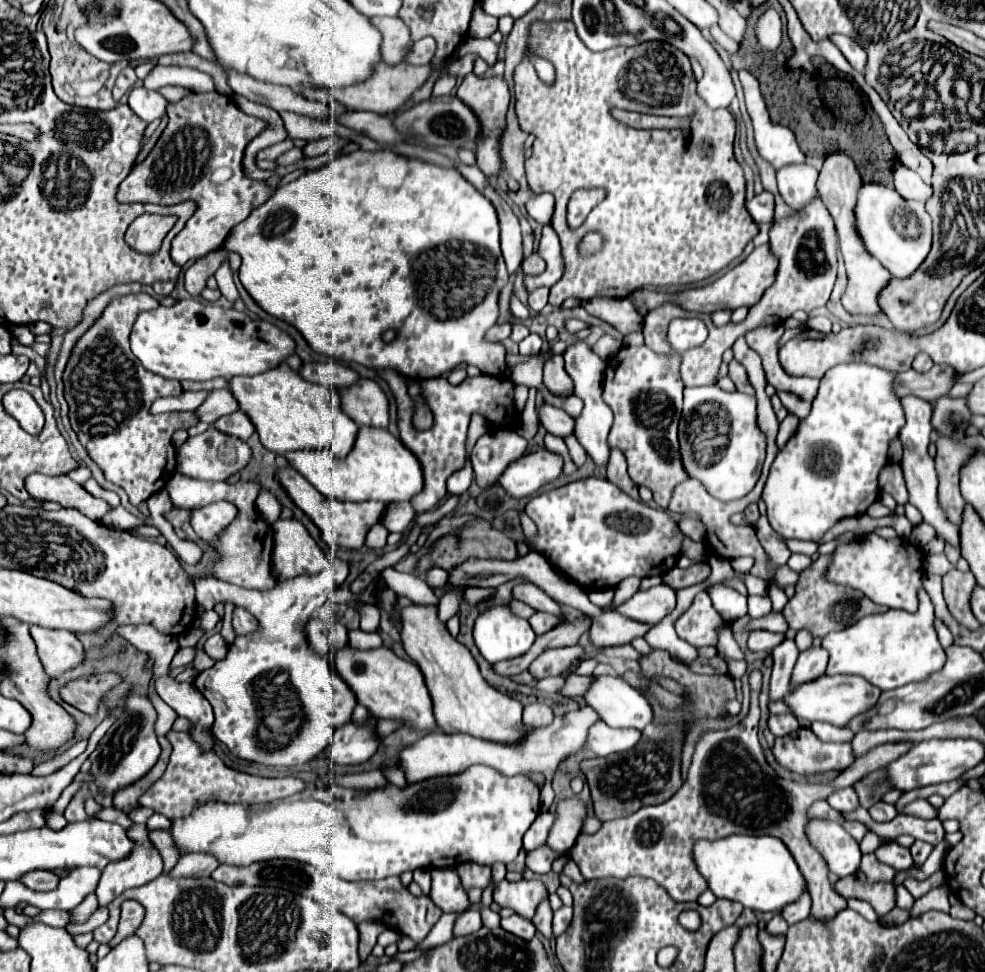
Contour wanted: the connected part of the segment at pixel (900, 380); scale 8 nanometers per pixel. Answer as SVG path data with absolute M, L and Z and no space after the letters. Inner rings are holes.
M935 365L927 373L915 373L911 369L911 371L897 375L895 395L897 397L915 395L925 401L933 401L935 397L943 397L945 393L949 393L949 389L955 385L955 379L961 375L963 373L959 373L957 369L951 369L947 365Z

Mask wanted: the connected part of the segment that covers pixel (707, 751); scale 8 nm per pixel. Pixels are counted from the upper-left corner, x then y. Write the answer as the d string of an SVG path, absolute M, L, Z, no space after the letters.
M755 669L748 674L749 686L751 691L751 705L747 717L731 727L729 731L711 731L707 735L701 737L701 741L695 747L695 755L693 755L693 763L689 767L689 775L685 785L665 803L661 805L649 805L643 807L639 811L635 811L631 817L621 817L621 819L613 819L601 825L601 829L593 835L581 833L577 837L577 843L571 849L571 859L579 865L581 873L585 879L601 879L601 877L647 877L657 881L675 901L683 903L683 901L695 901L705 889L707 889L707 881L699 875L695 863L693 863L693 843L697 839L721 839L733 833L743 833L743 835L773 835L779 837L787 849L791 851L793 859L797 861L805 881L807 881L807 889L811 893L813 905L811 905L811 917L819 917L819 921L827 921L827 917L835 917L835 913L839 913L839 909L847 907L847 901L835 893L833 885L829 883L827 875L827 865L823 861L823 857L809 845L807 837L805 837L805 823L807 823L807 809L813 801L817 799L827 799L827 795L833 789L841 789L841 787L851 787L855 781L863 779L867 773L889 765L891 761L899 759L903 753L907 753L907 749L911 749L913 743L909 741L901 741L901 743L885 743L879 745L875 749L871 749L869 753L865 753L863 757L855 759L831 785L811 785L811 783L797 783L797 781L785 781L781 777L775 775L775 771L767 765L765 757L763 757L763 749L759 745L758 738L758 722L759 722L759 693L762 687L762 673L759 669Z

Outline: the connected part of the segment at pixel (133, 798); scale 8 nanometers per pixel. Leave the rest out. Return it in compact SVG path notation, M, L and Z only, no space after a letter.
M159 735L159 743L161 743L163 753L161 753L159 761L155 763L155 767L153 767L145 777L141 777L135 785L129 785L127 789L115 793L113 807L121 809L121 811L125 811L125 813L137 809L137 801L139 801L139 797L141 797L141 795L143 795L143 793L145 793L145 791L147 791L147 789L149 789L149 787L151 787L151 785L165 773L165 767L167 767L169 755L171 755L171 743L167 741L165 735Z

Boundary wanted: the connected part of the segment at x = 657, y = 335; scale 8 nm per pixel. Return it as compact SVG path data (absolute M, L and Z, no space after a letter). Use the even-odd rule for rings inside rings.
M663 305L655 311L651 311L645 319L645 325L643 325L645 345L649 349L653 349L655 353L665 353L667 325L671 319L677 319L677 317L691 317L691 313L679 309L677 305Z

